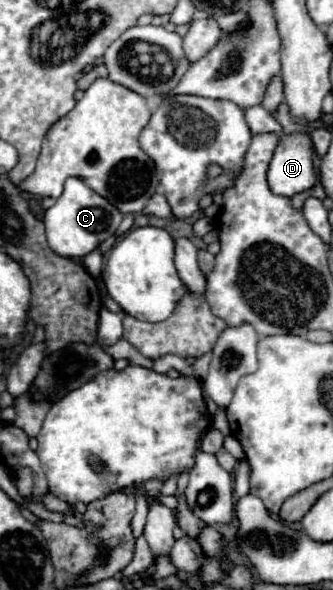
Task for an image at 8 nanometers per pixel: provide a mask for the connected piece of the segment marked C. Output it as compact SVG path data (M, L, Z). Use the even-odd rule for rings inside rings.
M67 178L63 194L45 211L45 232L49 246L65 258L83 258L93 252L103 240L113 236L123 214L103 196L93 192L81 178Z

